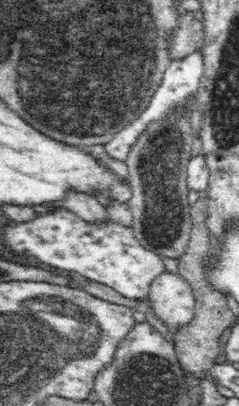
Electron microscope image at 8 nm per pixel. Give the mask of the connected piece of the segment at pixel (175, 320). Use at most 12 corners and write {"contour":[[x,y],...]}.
{"contour":[[167,270],[151,282],[151,310],[179,329],[193,321],[194,293]]}

